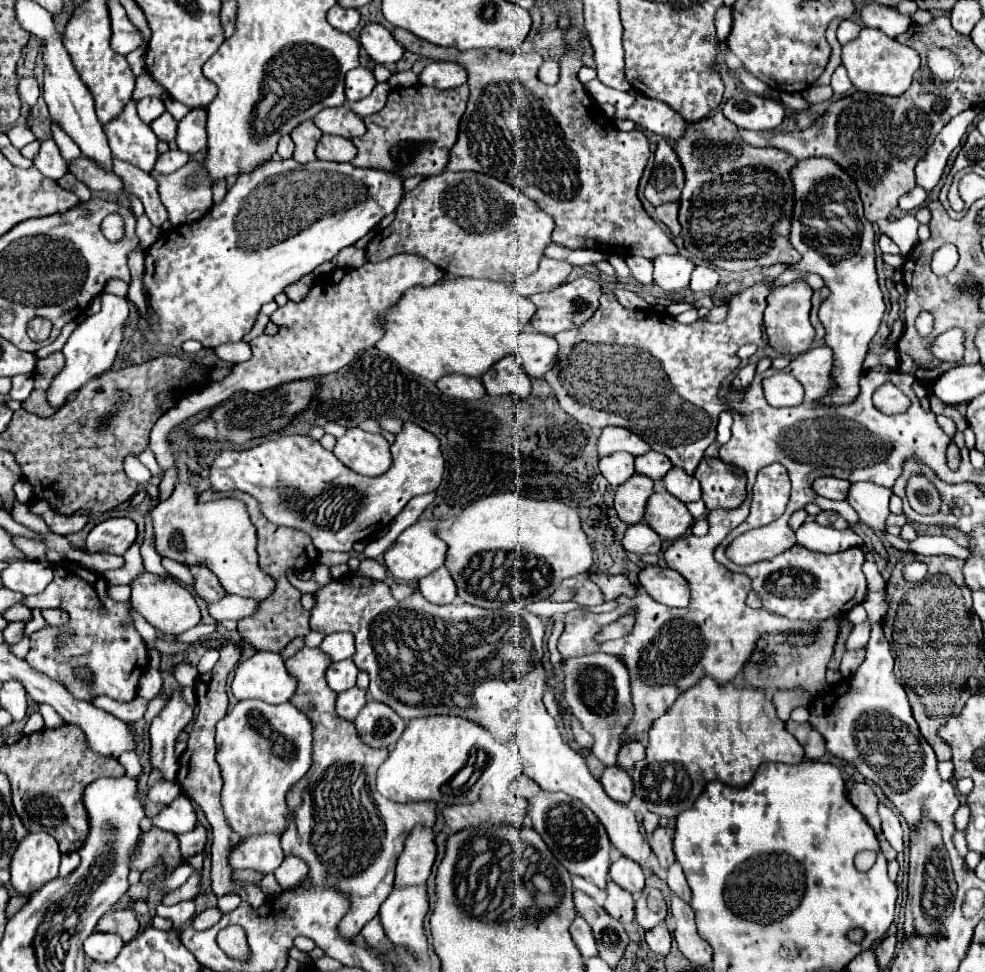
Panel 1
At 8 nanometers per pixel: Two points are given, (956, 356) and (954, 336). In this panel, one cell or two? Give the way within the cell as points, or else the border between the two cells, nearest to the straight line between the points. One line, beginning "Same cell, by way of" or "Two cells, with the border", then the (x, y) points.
Same cell, by way of (954, 346)

